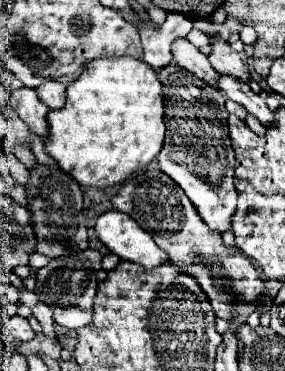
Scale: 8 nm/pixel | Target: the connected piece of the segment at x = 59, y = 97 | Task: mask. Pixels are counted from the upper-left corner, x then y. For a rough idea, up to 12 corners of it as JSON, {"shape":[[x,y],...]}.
{"shape":[[45,81],[37,97],[49,109],[61,109],[66,102],[66,85]]}

